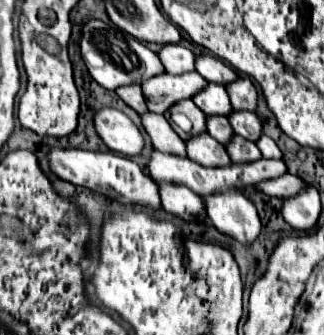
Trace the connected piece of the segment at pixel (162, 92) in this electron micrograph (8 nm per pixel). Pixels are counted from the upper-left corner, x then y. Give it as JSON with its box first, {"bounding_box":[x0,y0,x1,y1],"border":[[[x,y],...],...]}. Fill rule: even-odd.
{"bounding_box":[143,73,207,115],"border":[[[185,73],[185,75],[157,75],[151,81],[143,83],[143,93],[145,93],[145,101],[149,111],[165,115],[167,109],[171,109],[171,105],[175,105],[175,101],[183,101],[183,97],[193,99],[195,93],[199,93],[199,89],[203,89],[207,81],[203,81],[203,77],[199,77],[199,73]]]}

